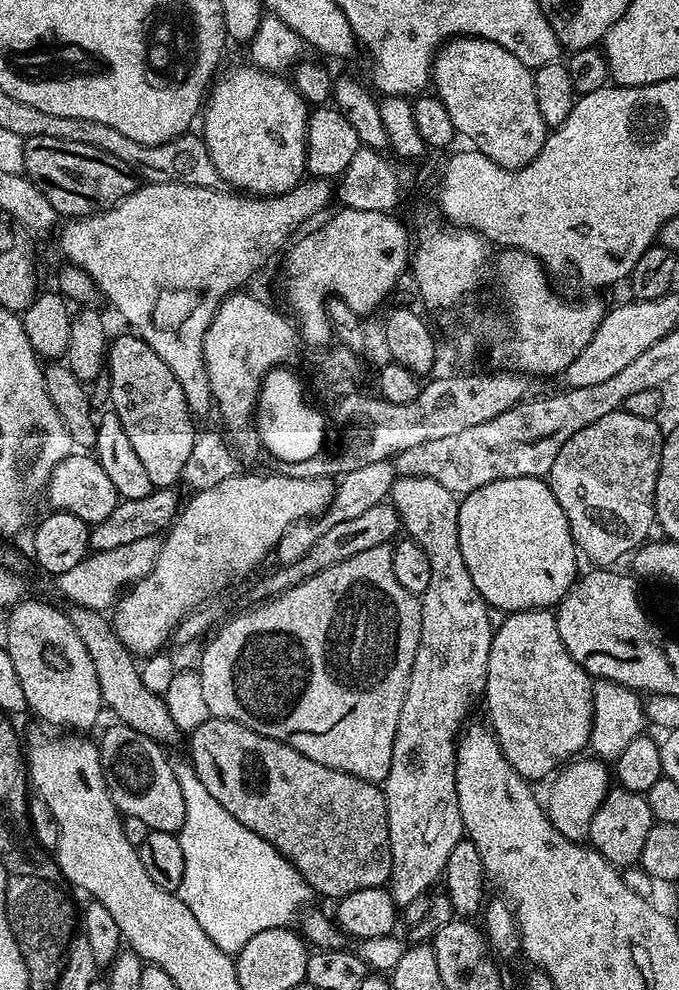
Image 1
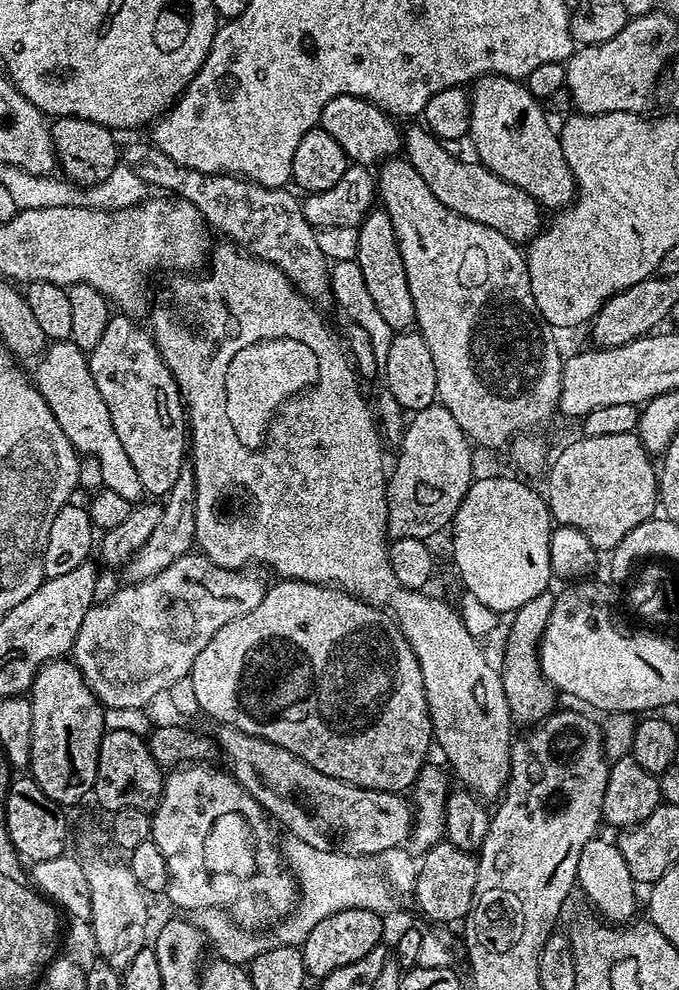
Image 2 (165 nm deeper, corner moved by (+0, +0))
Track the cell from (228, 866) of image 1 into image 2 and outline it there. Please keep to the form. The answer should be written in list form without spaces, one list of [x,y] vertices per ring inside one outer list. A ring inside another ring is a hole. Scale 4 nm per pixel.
[[[285,835],[282,855],[288,871],[296,878],[298,899],[296,907],[267,934],[241,928],[222,908],[203,908],[191,913],[190,921],[205,935],[211,947],[216,947],[215,955],[219,959],[244,966],[271,948],[303,946],[310,930],[314,930],[322,918],[330,918],[330,914],[338,914],[338,910],[354,908],[387,914],[395,906],[396,896],[407,892],[409,895],[416,886],[418,864],[415,859],[412,861],[413,853],[404,846],[375,852],[373,856],[354,856],[343,850],[318,850],[318,846],[302,842],[302,838]]]

